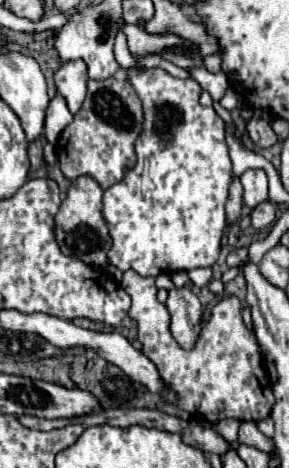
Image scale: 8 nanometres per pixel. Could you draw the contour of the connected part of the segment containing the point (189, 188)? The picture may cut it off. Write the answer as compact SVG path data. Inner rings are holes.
M129 67L127 81L143 103L143 127L135 141L137 161L123 179L103 193L103 219L113 245L109 263L121 271L133 269L139 275L161 275L211 267L219 257L221 235L225 229L225 201L233 179L231 159L225 145L225 123L213 107L199 103L201 87L195 79L177 79L163 69Z

